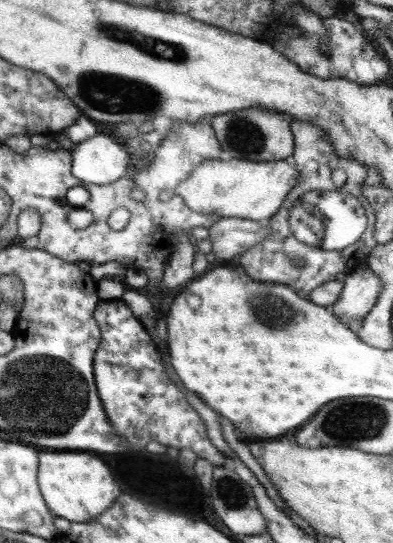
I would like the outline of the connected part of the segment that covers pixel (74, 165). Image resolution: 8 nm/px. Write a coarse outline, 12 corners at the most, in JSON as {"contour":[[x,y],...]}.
{"contour":[[104,133],[70,150],[83,185],[112,184],[126,170],[126,146]]}

